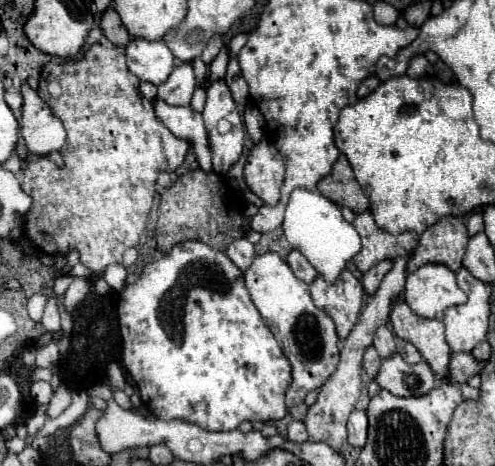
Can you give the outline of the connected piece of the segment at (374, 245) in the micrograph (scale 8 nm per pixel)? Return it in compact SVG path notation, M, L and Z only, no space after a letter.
M362 212L352 222L356 232L362 238L362 250L352 258L354 266L364 274L368 272L376 262L386 258L396 258L398 252L406 250L412 252L412 248L418 244L416 232L402 232L400 236L392 236L374 224L374 216L370 212Z

